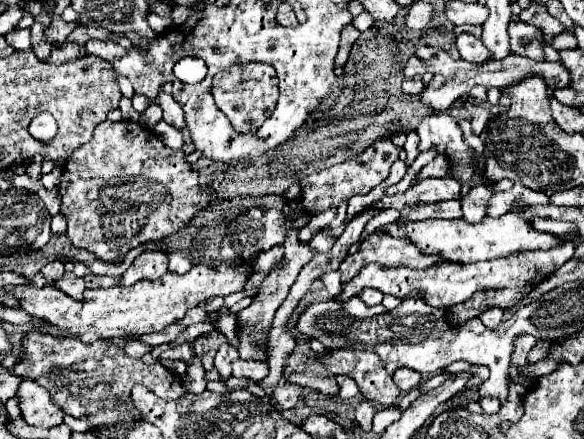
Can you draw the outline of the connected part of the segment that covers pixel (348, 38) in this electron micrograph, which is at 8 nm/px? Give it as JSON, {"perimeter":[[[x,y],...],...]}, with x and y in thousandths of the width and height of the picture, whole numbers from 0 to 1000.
{"perimeter":[[[592,57],[592,62],[586,66],[582,112],[579,112],[579,125],[575,125],[575,134],[572,134],[575,153],[589,153],[592,134],[596,134],[596,121],[599,121],[599,112],[603,112],[603,103],[606,103],[606,93],[610,93],[613,84],[616,84],[616,71],[613,71],[606,57]]]}

